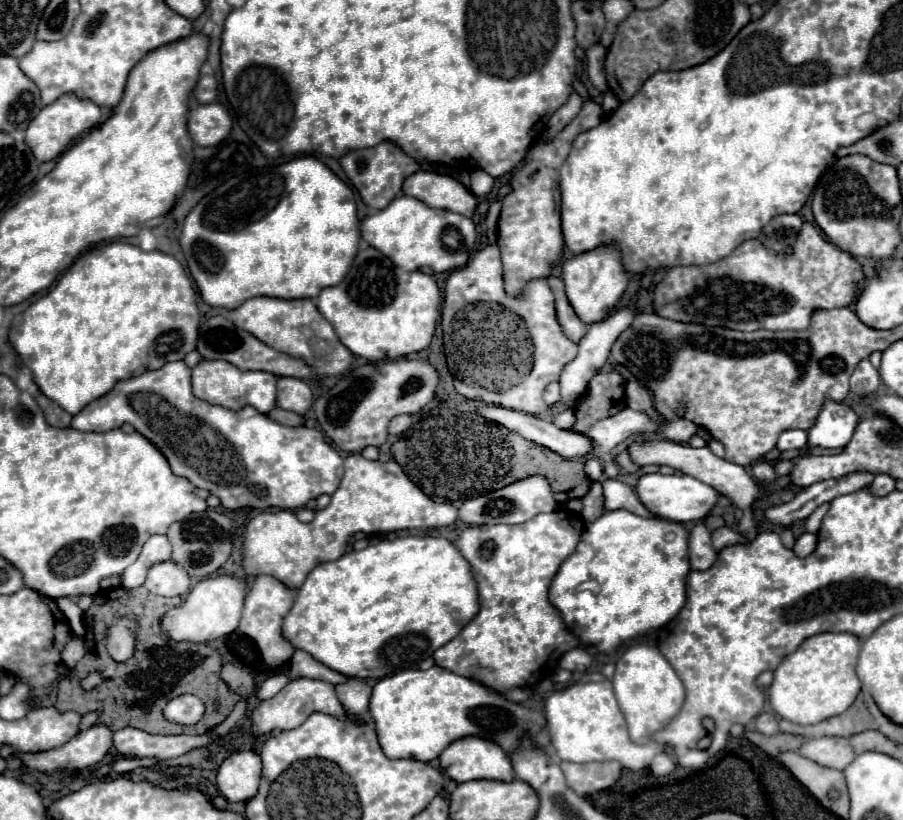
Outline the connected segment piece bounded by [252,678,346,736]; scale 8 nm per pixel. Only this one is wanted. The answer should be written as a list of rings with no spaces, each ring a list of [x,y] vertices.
[[[296,678],[292,682],[288,682],[274,698],[264,700],[254,712],[252,712],[252,726],[254,726],[254,734],[266,734],[272,730],[292,730],[296,726],[300,726],[312,712],[324,712],[324,714],[332,714],[332,716],[340,716],[344,718],[344,708],[336,698],[336,690],[334,684],[324,682],[324,680],[310,680],[310,678]]]

